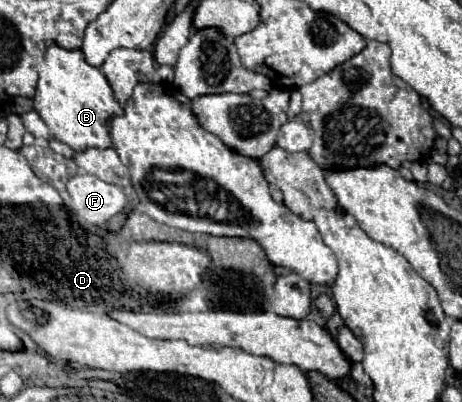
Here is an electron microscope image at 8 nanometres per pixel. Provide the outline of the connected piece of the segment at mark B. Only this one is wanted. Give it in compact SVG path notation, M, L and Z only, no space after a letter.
M48 43L42 61L38 63L38 89L34 95L34 109L44 119L50 137L66 143L74 151L88 147L110 147L108 119L122 115L122 107L114 99L112 87L106 77L86 63L84 55L76 49L64 49L56 43Z

